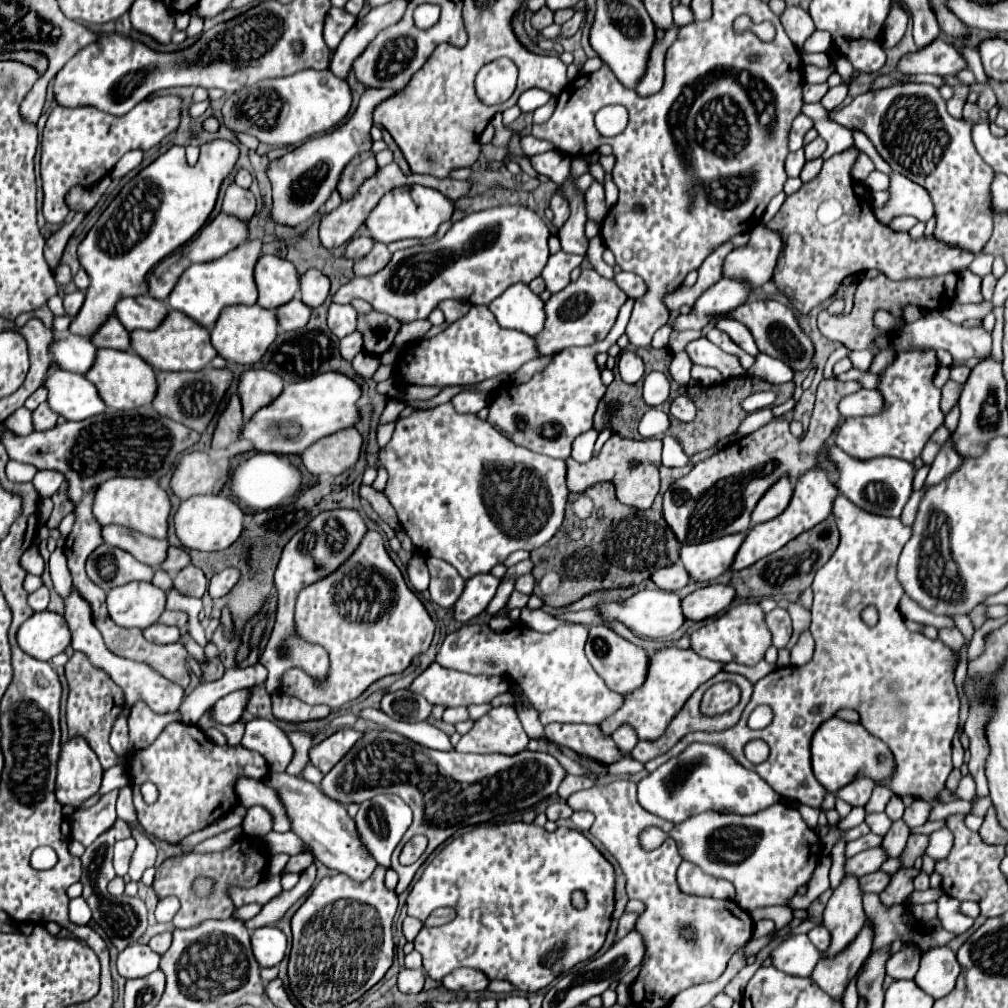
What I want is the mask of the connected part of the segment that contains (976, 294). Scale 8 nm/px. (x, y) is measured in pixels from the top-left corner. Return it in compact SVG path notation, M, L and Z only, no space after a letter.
M962 271L958 275L958 287L956 287L956 299L960 303L982 303L982 291L980 291L982 277L974 275L972 271Z

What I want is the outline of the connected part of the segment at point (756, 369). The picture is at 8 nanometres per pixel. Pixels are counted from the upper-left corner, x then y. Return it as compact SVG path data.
M758 353L754 365L746 373L750 377L758 377L758 379L764 379L770 383L784 383L784 381L790 381L794 375L788 365L784 365L778 359L768 357L766 353Z

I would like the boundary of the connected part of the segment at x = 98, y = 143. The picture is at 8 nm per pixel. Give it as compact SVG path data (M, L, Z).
M158 95L138 103L130 113L122 117L106 115L94 107L82 107L78 113L66 113L56 107L46 122L41 140L40 172L44 189L44 217L48 223L62 225L68 215L66 195L72 187L92 187L100 183L120 161L120 157L132 149L148 151L160 143L168 133L176 131L180 123L180 97Z

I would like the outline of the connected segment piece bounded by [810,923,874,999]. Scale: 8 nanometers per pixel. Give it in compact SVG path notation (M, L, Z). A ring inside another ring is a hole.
M870 923L860 929L858 939L850 941L850 945L840 953L838 957L822 957L818 967L814 967L814 973L810 975L822 989L826 989L828 995L834 999L842 999L842 993L850 981L850 977L856 977L860 971L862 963L872 951L872 941L874 941L874 931Z

